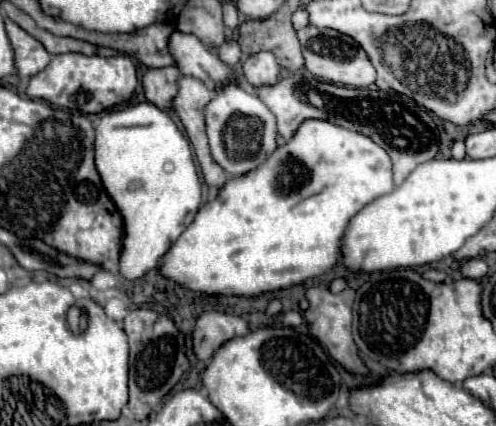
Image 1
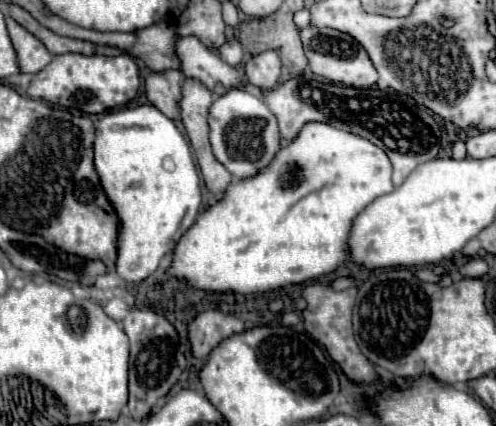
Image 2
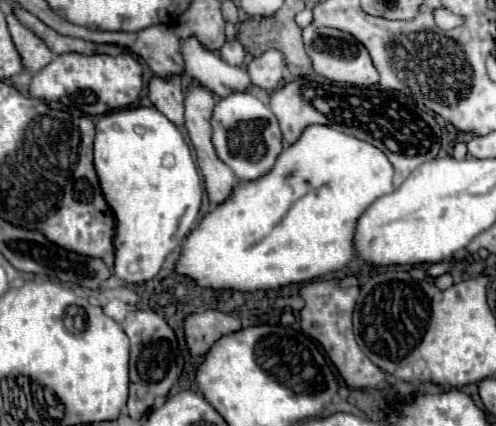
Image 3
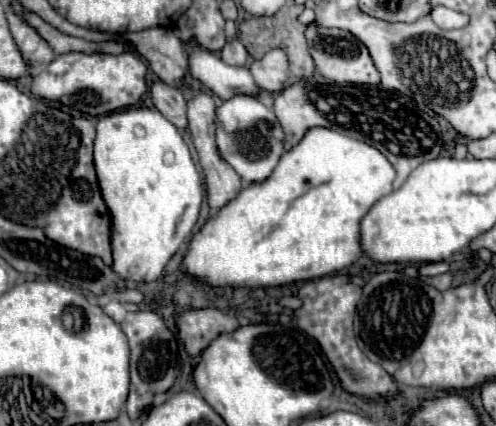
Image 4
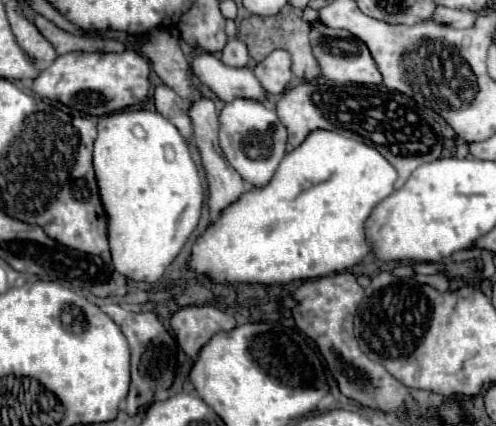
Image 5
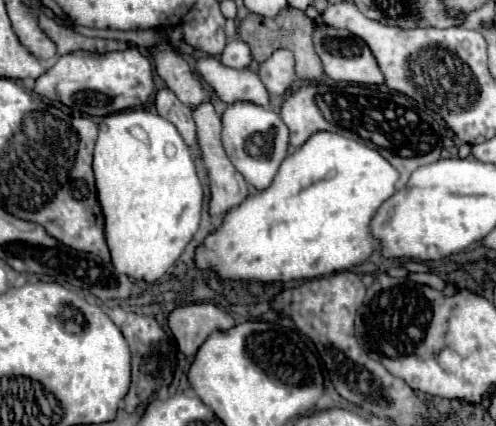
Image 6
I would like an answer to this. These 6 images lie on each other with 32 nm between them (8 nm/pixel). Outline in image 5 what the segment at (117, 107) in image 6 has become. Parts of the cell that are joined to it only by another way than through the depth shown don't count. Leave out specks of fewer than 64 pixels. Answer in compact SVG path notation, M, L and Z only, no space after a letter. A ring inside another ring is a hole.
M126 50L122 54L70 52L58 56L48 68L44 68L34 78L32 90L42 98L58 100L84 114L104 116L140 104L150 92L148 74L150 74L150 64L136 50Z

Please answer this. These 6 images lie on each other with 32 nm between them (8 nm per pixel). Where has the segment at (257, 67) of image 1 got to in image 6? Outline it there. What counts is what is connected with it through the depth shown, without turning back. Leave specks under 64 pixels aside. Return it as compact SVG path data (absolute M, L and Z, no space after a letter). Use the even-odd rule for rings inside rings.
M276 50L268 60L260 64L258 78L262 80L262 84L270 94L274 96L284 94L296 80L294 54L290 50Z

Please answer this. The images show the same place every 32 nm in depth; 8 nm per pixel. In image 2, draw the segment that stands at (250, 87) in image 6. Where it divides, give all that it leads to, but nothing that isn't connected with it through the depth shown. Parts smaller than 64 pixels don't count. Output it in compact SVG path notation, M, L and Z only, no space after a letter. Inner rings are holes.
M176 36L176 56L180 56L180 70L188 78L198 78L208 90L224 94L228 88L242 88L246 76L220 60L196 36Z

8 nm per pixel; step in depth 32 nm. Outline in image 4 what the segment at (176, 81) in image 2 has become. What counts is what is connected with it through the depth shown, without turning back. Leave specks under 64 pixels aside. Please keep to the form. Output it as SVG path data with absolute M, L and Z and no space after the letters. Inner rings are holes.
M156 80L150 86L150 98L158 112L162 112L180 130L186 130L186 126L188 126L186 96L182 94L182 90L178 86L170 86L170 84L164 84L162 80Z

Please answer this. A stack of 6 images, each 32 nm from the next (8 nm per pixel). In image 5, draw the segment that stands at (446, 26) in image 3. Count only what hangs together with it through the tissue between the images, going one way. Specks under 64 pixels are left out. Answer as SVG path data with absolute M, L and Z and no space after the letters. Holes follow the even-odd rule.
M436 6L434 12L436 12L436 16L434 16L436 24L440 24L440 26L452 26L452 28L458 28L458 26L460 26L458 22L462 22L462 24L472 24L472 20L476 18L476 14L450 10L450 8L446 8L446 6Z

